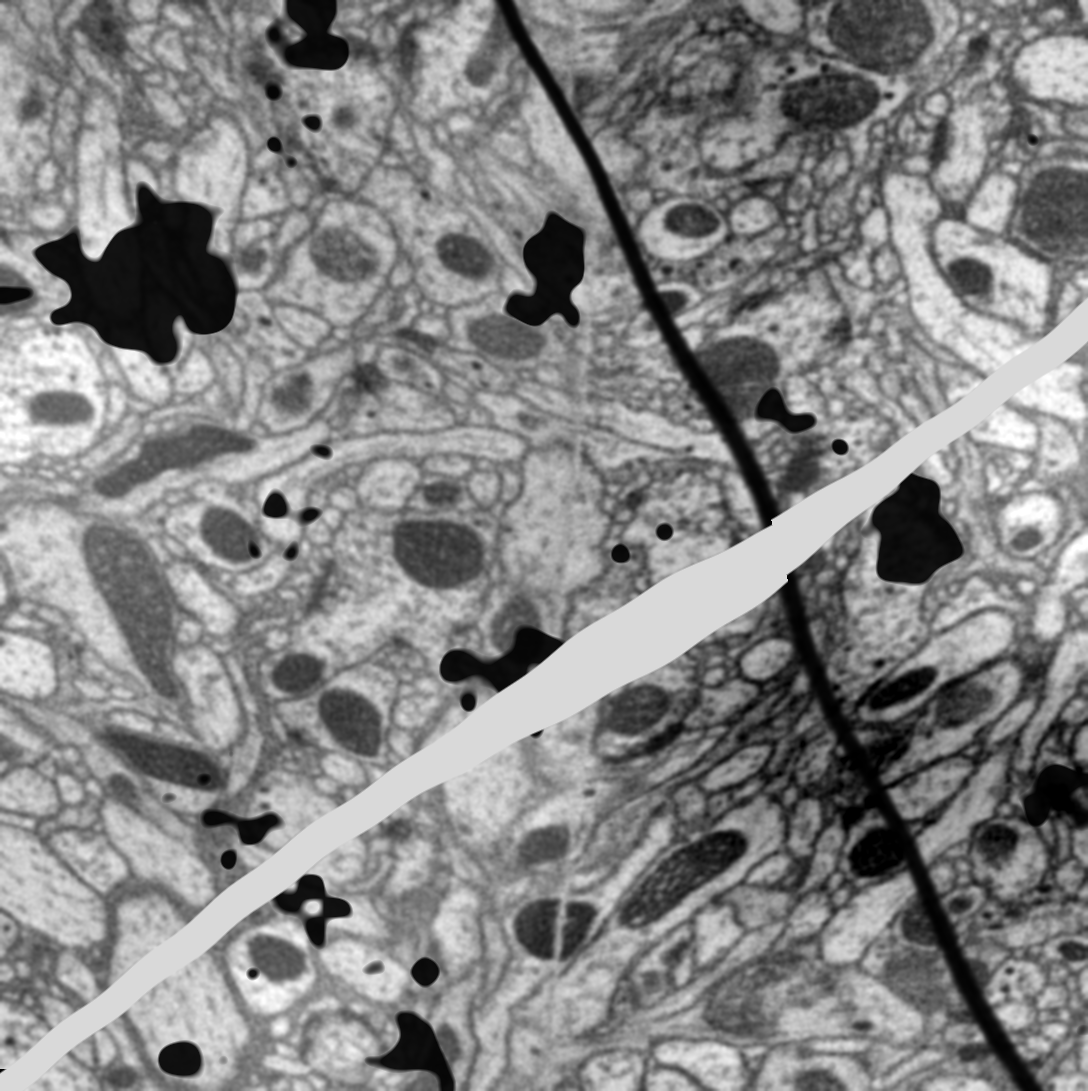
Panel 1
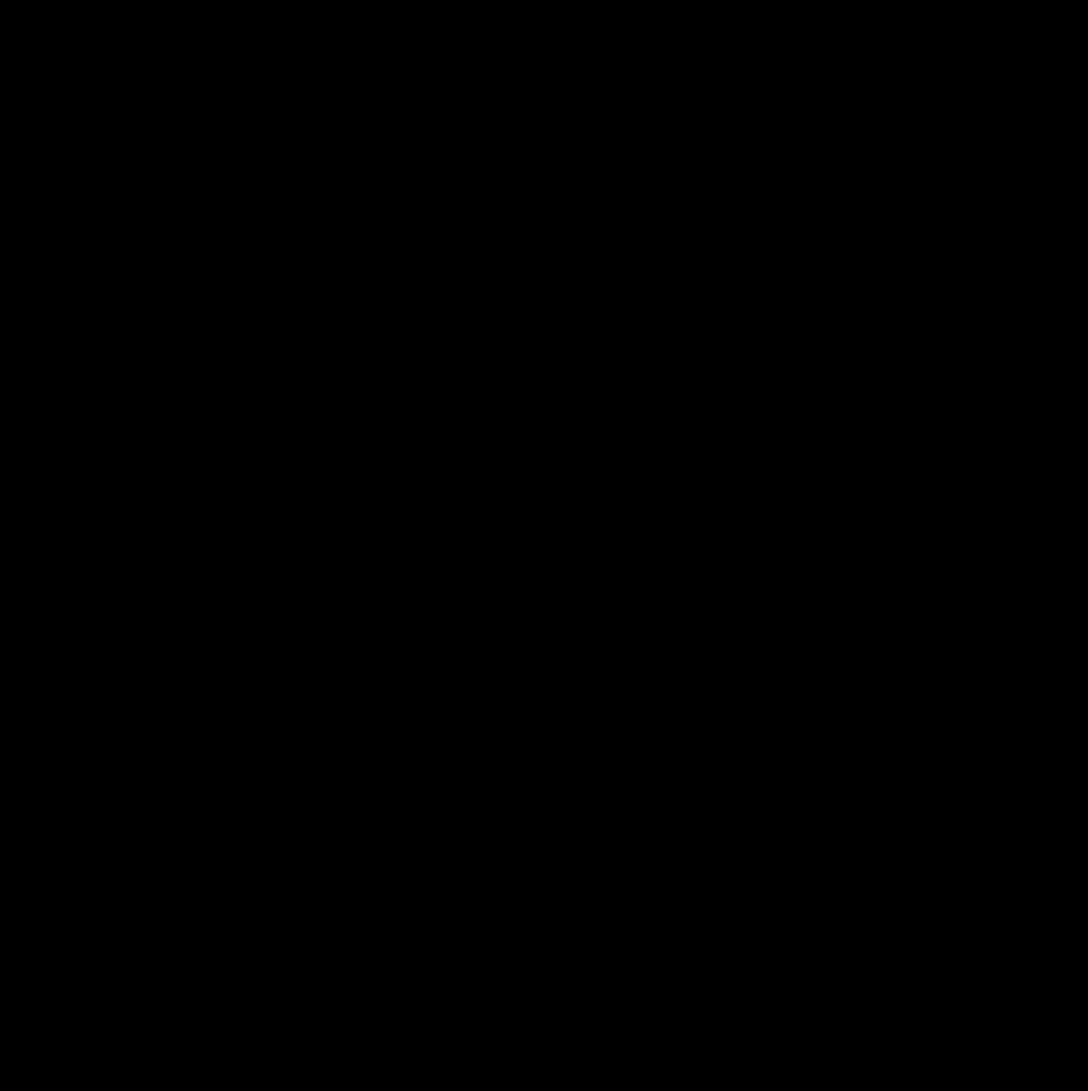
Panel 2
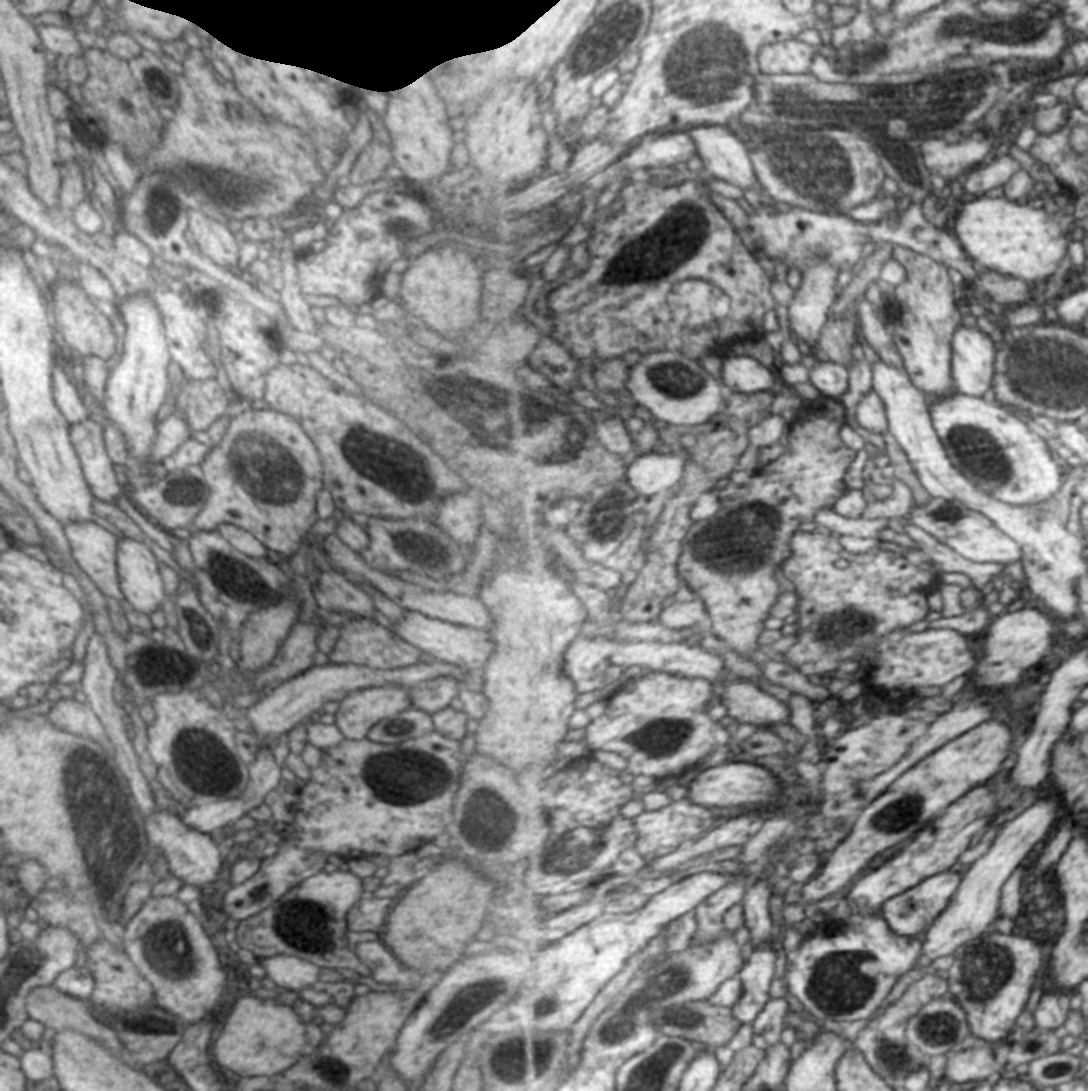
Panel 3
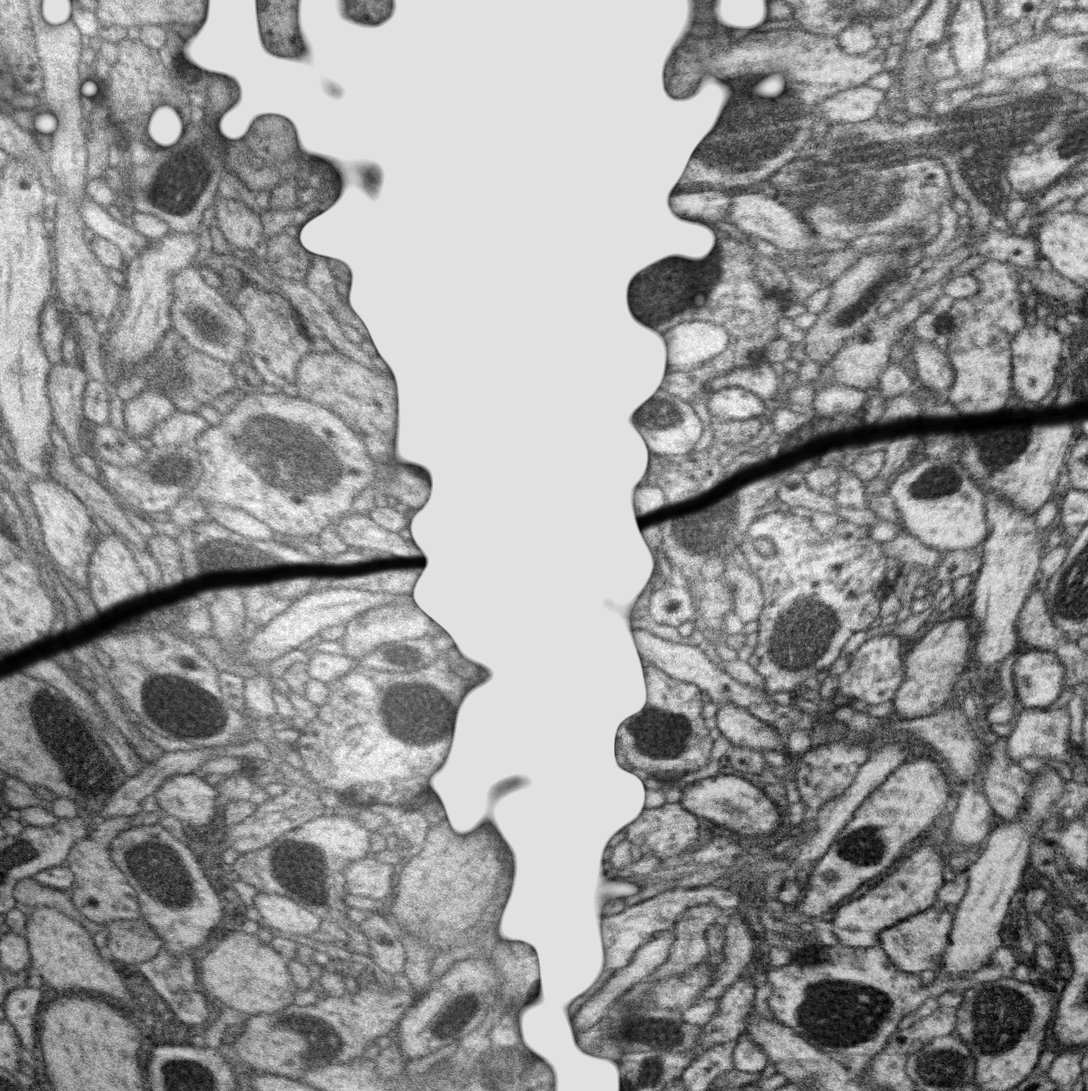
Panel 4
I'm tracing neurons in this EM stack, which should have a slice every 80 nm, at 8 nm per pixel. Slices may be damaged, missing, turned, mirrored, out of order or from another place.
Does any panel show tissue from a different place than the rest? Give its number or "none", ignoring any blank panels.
none

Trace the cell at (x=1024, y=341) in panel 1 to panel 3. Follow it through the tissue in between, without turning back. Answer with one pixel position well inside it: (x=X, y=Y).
(x=1054, y=556)

